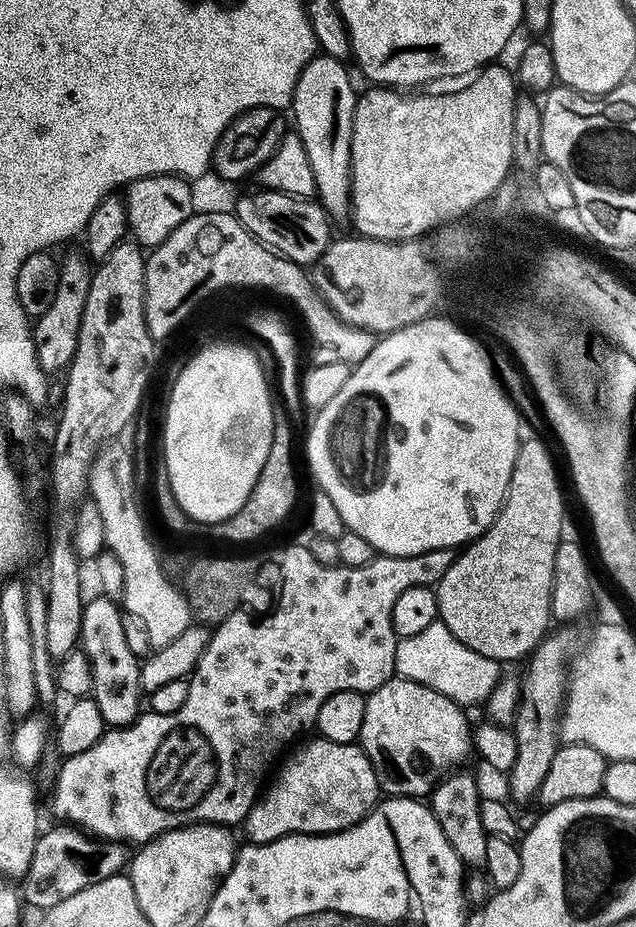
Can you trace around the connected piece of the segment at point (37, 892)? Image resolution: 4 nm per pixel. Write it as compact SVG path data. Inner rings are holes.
M75 826L56 827L60 828L41 831L37 835L34 858L30 862L27 876L22 880L23 899L27 903L29 900L39 910L58 906L58 902L66 902L70 894L78 894L78 890L86 890L86 886L94 886L94 882L117 875L126 864L126 860L120 857L119 843L93 838Z

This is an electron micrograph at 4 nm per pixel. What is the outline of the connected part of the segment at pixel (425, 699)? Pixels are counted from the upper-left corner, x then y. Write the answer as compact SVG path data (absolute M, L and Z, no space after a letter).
M393 678L387 680L382 686L378 686L374 691L367 693L366 714L362 717L362 730L360 731L359 745L364 749L364 753L370 758L370 762L376 771L376 777L380 783L381 793L388 796L410 796L413 798L424 798L431 793L432 789L449 775L469 754L473 751L473 725L468 725L468 720L464 717L465 709L461 705L452 701L446 694L439 693L438 690L431 689L428 685L419 684L416 681Z

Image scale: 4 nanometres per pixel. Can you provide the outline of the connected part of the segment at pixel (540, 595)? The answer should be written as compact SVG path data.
M521 439L514 462L508 493L492 525L484 535L472 541L459 553L460 557L445 567L442 578L434 585L438 620L449 628L454 638L465 643L470 650L499 662L531 657L545 636L549 635L548 623L553 623L552 579L554 554L564 532L564 496L560 493L560 480L552 465L552 456L540 440Z

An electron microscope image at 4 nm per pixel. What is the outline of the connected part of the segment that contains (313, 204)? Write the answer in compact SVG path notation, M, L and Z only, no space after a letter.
M268 189L242 194L236 201L234 214L241 225L259 242L301 266L311 266L332 241L331 221L317 201L286 195Z

